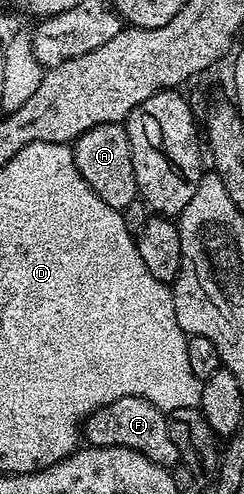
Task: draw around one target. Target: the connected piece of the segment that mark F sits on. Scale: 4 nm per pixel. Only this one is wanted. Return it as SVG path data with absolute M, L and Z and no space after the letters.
M120 397L120 401L112 401L107 407L96 409L80 428L80 435L92 447L123 447L139 451L148 461L171 469L180 463L178 450L168 437L166 424L167 412L156 409L152 401L144 401L144 397Z

